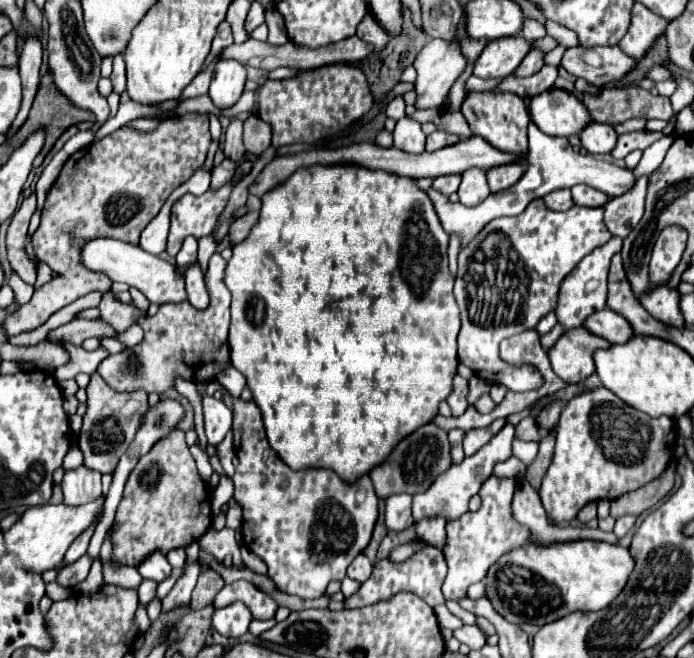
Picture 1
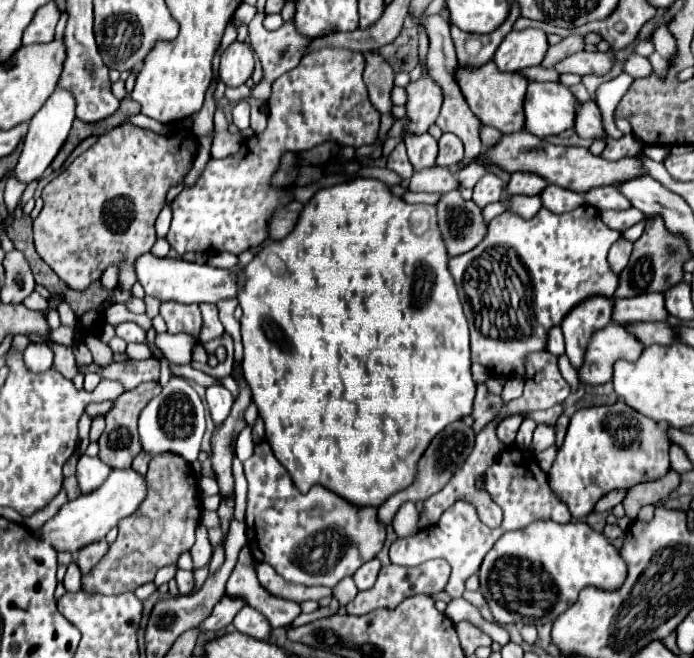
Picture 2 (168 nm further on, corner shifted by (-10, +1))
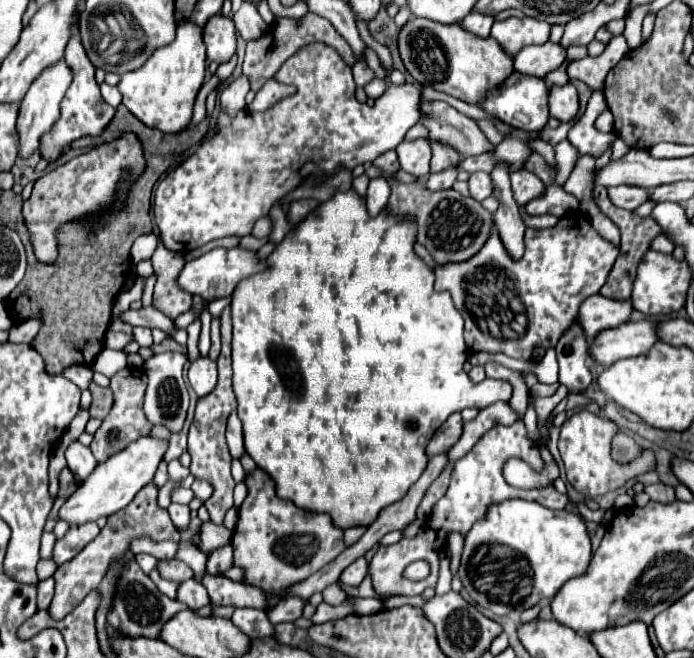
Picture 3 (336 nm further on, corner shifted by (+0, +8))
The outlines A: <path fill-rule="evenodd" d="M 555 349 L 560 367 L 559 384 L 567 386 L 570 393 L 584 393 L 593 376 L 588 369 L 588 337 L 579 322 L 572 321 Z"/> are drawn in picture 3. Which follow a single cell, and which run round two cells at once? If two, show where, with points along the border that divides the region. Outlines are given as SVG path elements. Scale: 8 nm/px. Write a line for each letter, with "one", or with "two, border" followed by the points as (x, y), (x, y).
A: one

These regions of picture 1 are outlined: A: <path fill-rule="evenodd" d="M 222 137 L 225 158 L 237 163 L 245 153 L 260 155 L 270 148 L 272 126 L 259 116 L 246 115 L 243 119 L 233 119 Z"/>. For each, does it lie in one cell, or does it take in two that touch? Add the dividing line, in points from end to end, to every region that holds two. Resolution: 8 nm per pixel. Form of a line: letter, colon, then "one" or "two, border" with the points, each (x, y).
A: two, border (243, 119), (242, 143), (247, 151)

